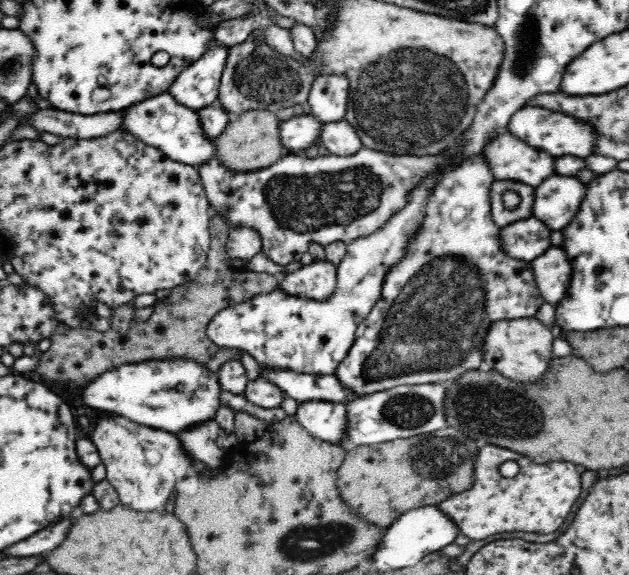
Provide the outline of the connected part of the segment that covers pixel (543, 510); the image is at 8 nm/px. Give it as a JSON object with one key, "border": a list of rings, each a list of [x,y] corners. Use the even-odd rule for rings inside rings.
{"border":[[[496,444],[484,446],[480,450],[478,456],[478,466],[476,466],[476,484],[466,490],[460,492],[448,500],[444,500],[440,504],[440,508],[450,514],[454,518],[454,522],[458,524],[458,528],[462,530],[464,536],[472,538],[472,540],[484,540],[488,536],[494,534],[504,534],[504,532],[538,532],[538,534],[550,534],[554,530],[558,530],[564,520],[568,518],[568,514],[572,512],[574,502],[582,496],[582,476],[576,472],[576,466],[572,462],[546,462],[546,464],[534,464],[534,460],[530,460],[524,454],[518,454],[510,448],[502,448]],[[506,460],[518,460],[520,462],[520,474],[512,480],[506,480],[498,474],[498,466]]]}

